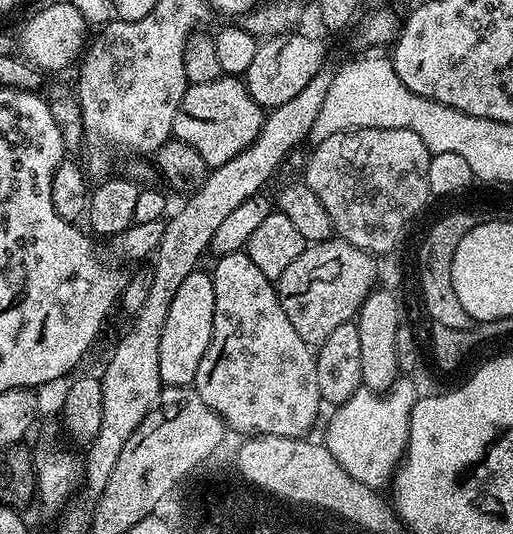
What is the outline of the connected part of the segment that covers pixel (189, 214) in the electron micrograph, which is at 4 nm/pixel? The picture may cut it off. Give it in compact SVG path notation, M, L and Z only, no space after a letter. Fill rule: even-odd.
M322 70L295 94L295 98L283 102L283 106L272 109L261 124L259 134L247 150L243 150L231 158L231 162L223 162L218 168L212 169L209 177L203 182L199 191L192 193L189 200L173 217L165 220L163 238L152 257L154 282L148 291L147 302L134 315L133 325L122 336L121 341L113 348L109 356L109 365L99 379L103 386L103 422L99 434L92 437L89 454L83 460L83 484L93 494L100 494L103 486L107 486L107 478L111 478L111 470L115 470L115 462L127 446L127 438L135 434L135 430L152 412L160 398L162 383L159 378L159 342L163 338L163 326L167 326L167 310L171 310L171 298L175 298L183 278L198 267L201 255L209 252L209 243L219 230L219 225L231 215L231 210L247 198L258 195L261 188L277 172L277 167L289 156L289 151L302 139L308 137L315 117L323 106L323 98L327 98L327 90L331 90L334 73Z

